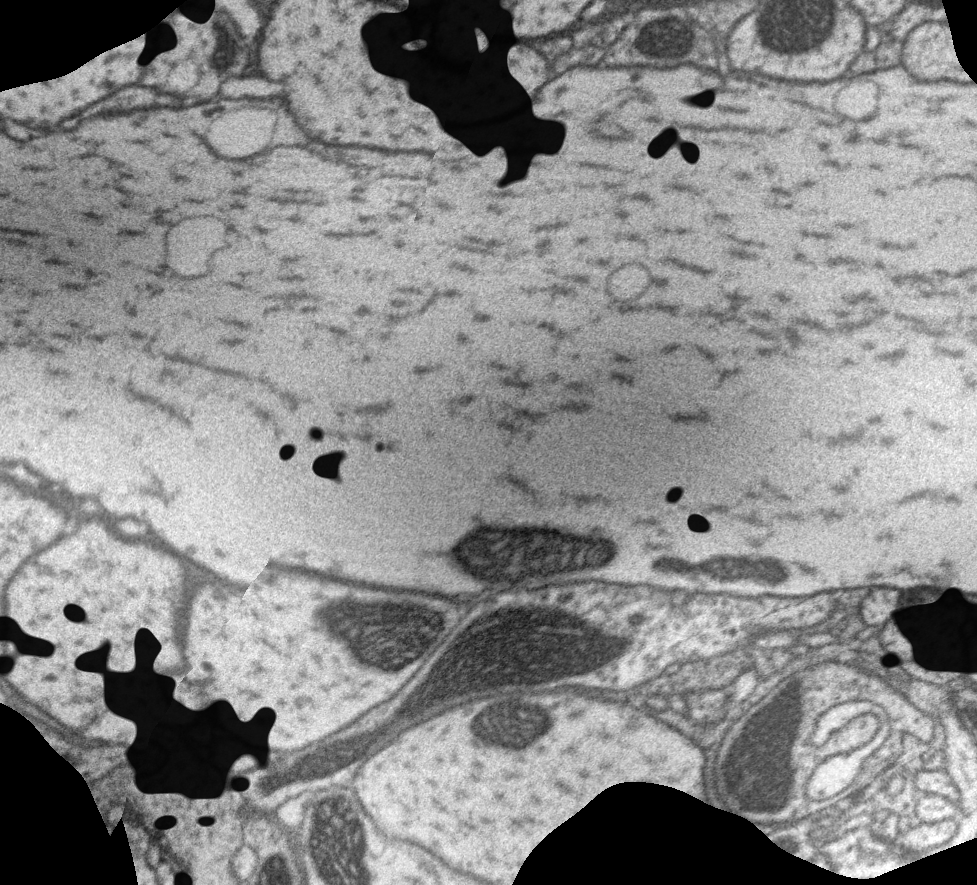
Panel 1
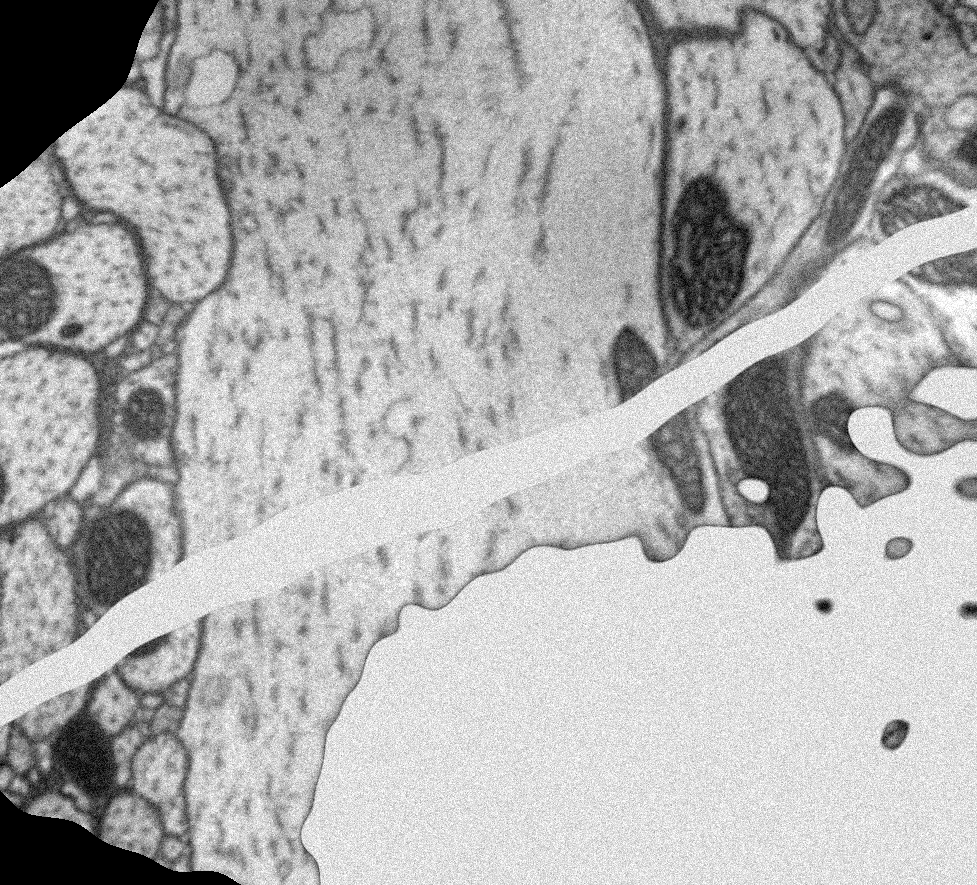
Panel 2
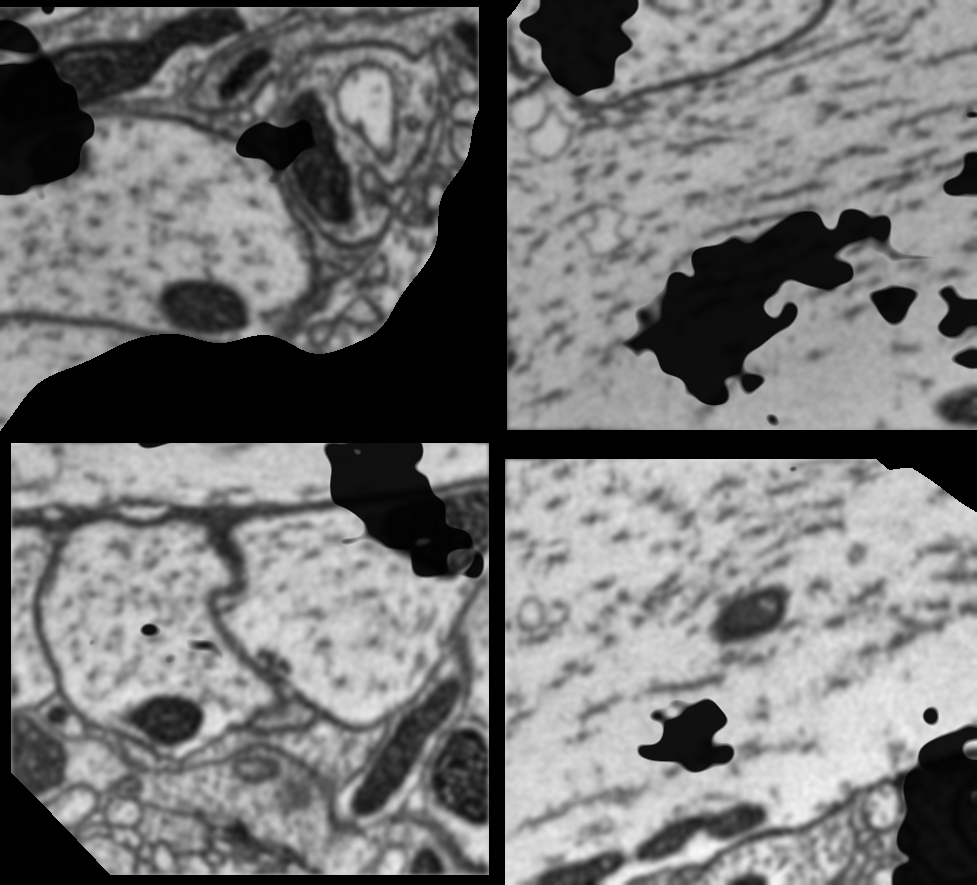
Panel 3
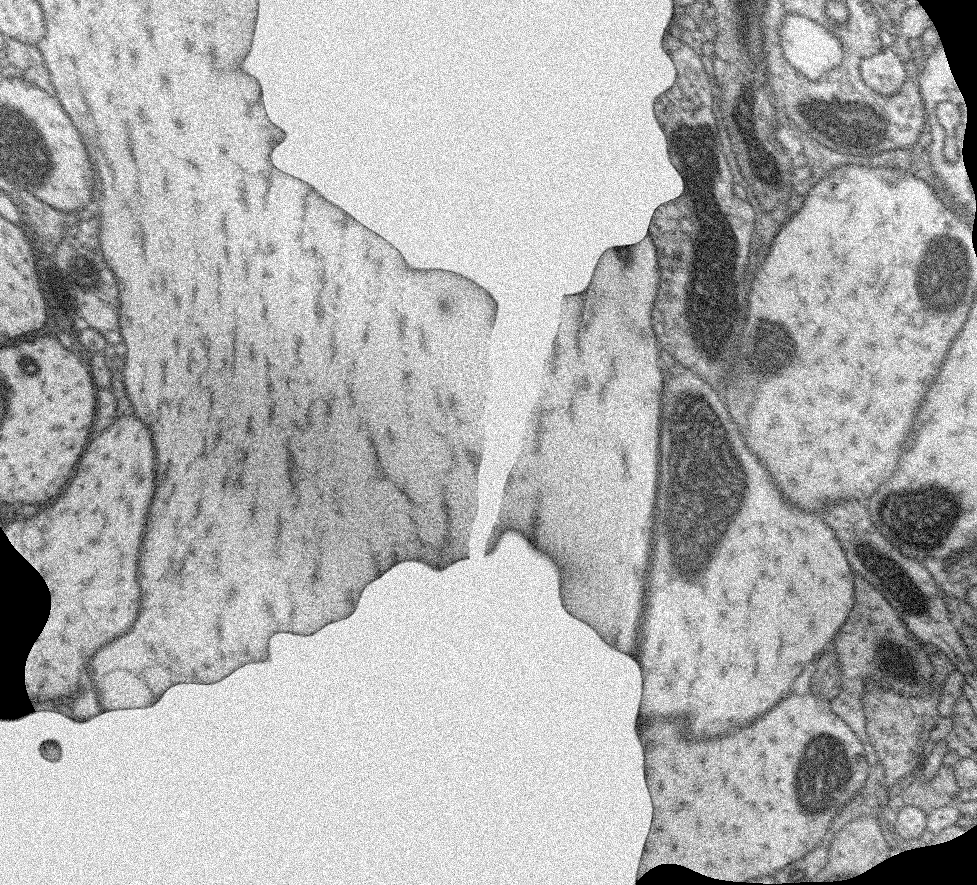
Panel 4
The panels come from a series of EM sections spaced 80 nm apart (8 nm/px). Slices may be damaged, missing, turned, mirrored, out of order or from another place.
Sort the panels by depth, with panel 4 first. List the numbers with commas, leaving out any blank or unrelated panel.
4, 3, 2, 1

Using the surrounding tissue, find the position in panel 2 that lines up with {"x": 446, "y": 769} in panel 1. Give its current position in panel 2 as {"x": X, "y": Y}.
{"x": 879, "y": 374}

